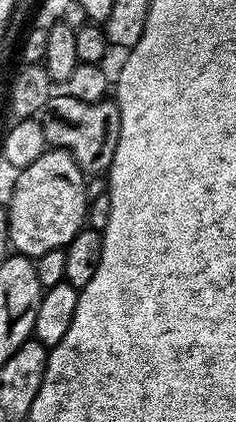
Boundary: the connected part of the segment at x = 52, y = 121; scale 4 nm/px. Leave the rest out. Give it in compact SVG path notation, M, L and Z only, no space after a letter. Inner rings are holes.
M53 93L39 118L46 144L50 148L58 151L69 151L71 157L80 165L86 176L90 177L108 172L115 157L115 145L119 145L119 121L121 120L117 104L112 98L106 97L99 101L78 101L76 97L64 93Z

